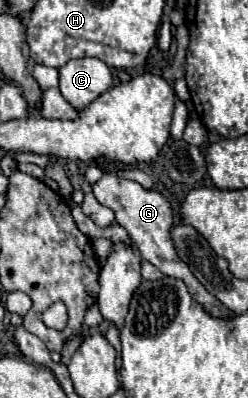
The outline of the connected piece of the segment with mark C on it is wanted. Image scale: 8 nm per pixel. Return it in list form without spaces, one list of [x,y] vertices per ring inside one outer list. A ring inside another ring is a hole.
[[[99,58],[69,60],[65,66],[59,68],[61,94],[79,112],[85,110],[97,96],[107,92],[111,84],[111,68]]]

